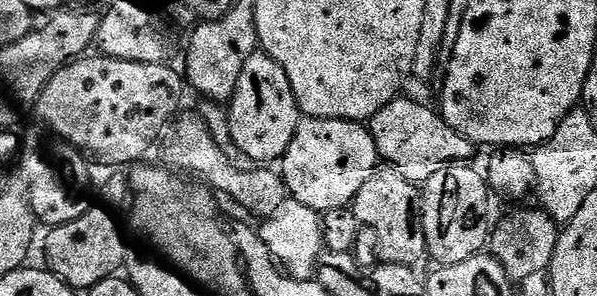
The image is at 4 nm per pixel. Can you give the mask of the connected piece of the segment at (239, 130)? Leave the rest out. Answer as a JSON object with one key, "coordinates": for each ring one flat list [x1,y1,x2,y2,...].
{"coordinates":[[262,49,255,52,245,61,245,69,241,69,241,81,237,81,237,89,229,101,227,124,231,130,231,142,250,162,255,165,271,165,282,160,285,149,289,149,289,141,293,141,293,133,297,133,301,112,299,102,293,93,293,85,289,85,289,77,285,77,285,69,273,61]]}

